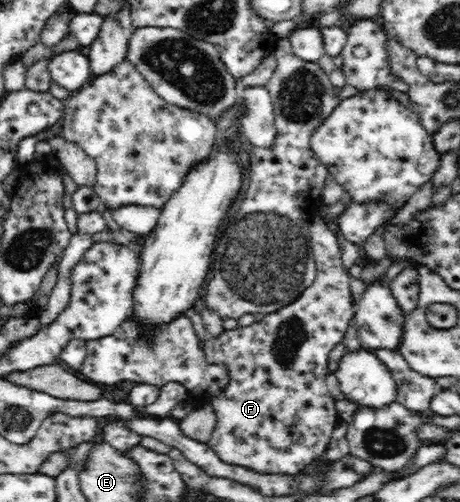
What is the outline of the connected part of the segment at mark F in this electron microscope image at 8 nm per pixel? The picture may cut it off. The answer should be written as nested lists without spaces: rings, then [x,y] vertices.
[[[316,214],[312,218],[310,240],[316,275],[313,283],[300,293],[292,304],[265,314],[262,320],[249,326],[224,329],[218,336],[206,340],[206,360],[210,364],[225,364],[230,369],[228,392],[214,400],[216,426],[207,445],[226,464],[252,468],[262,474],[294,474],[306,468],[314,458],[322,457],[328,448],[334,427],[340,422],[335,400],[326,387],[326,375],[331,352],[344,340],[356,307],[350,289],[350,273],[339,252],[335,230]]]

